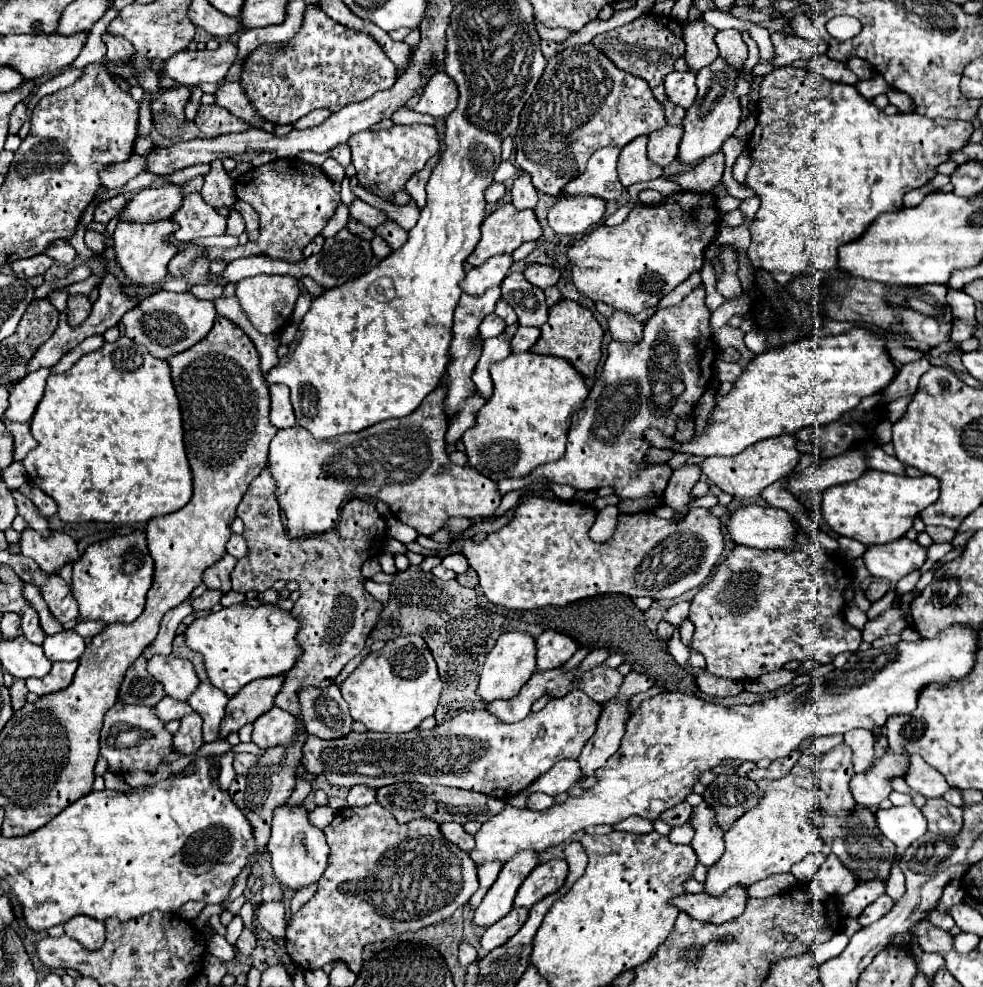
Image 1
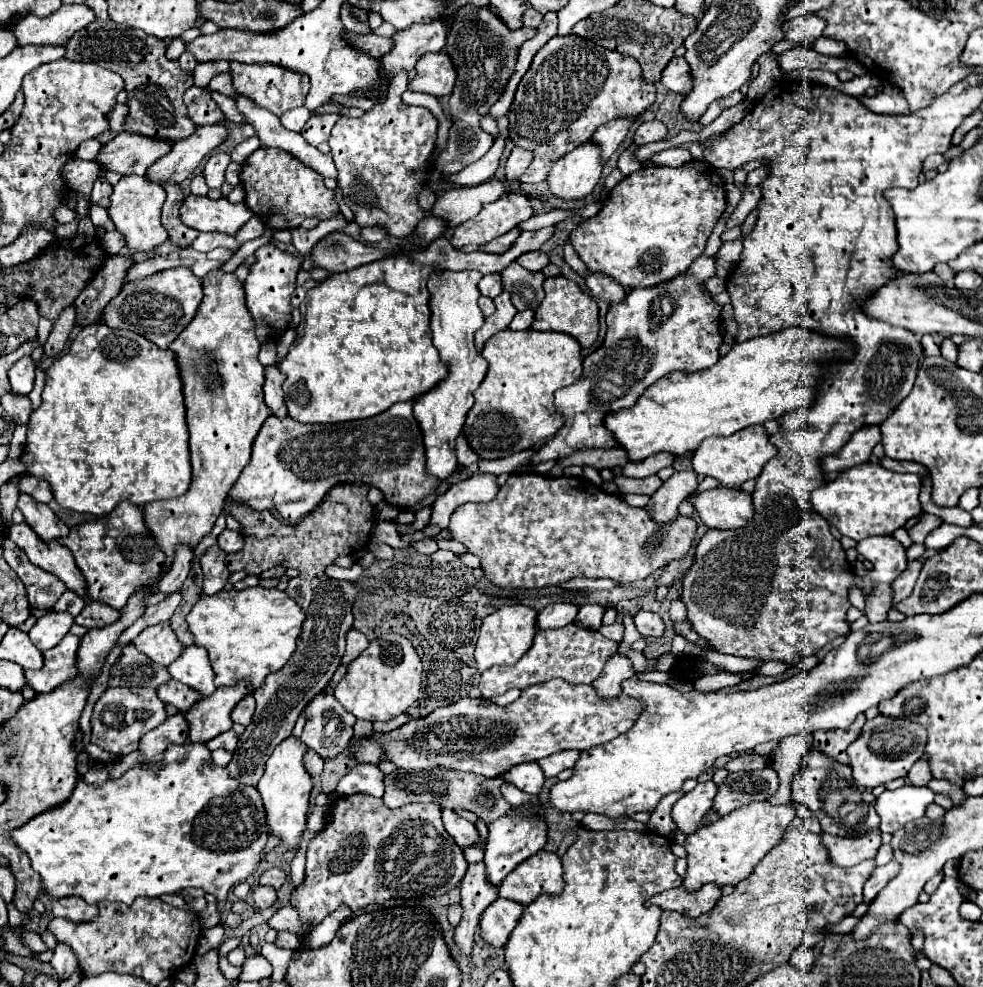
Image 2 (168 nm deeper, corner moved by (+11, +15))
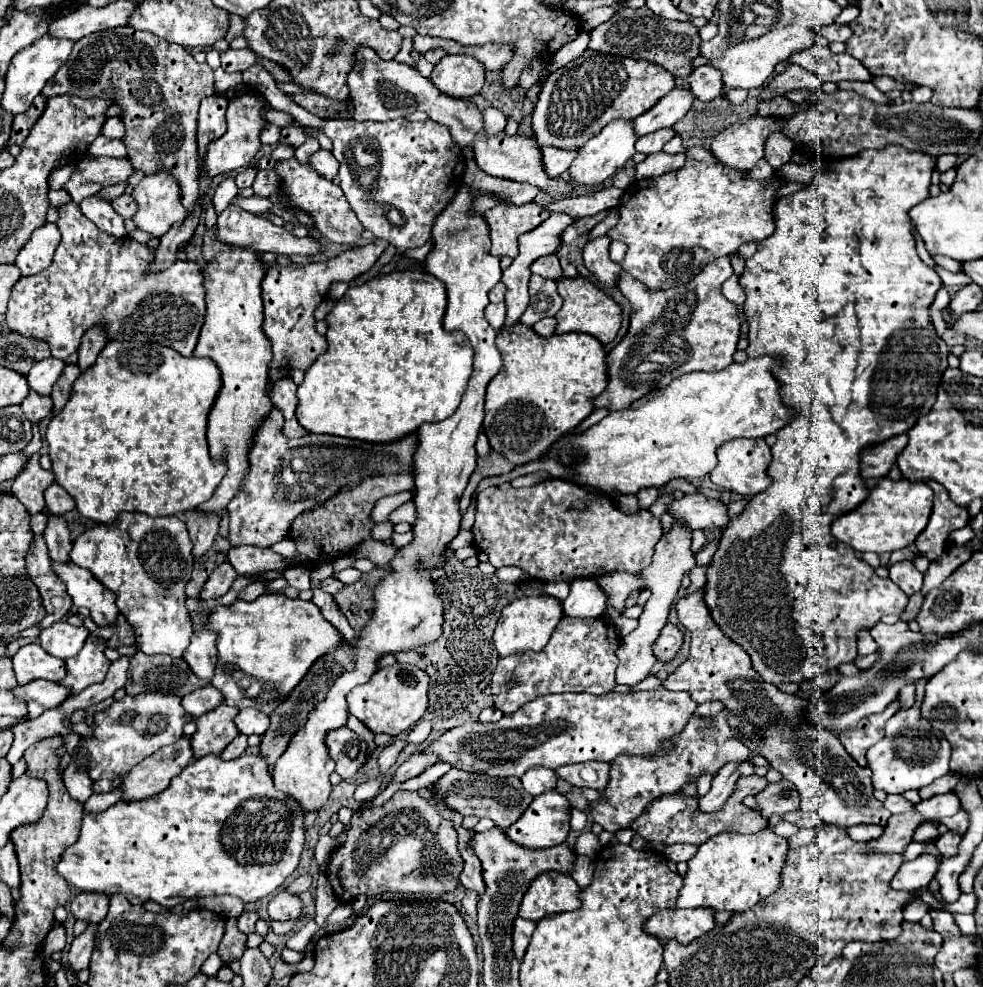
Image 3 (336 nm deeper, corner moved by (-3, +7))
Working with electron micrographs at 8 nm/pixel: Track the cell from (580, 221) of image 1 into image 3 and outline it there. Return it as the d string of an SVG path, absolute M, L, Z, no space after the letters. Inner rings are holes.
M611 121L611 125L603 127L599 135L595 135L587 145L579 149L579 155L571 163L571 179L579 185L601 185L605 179L613 177L633 155L635 155L635 141L637 133L633 129L633 121Z

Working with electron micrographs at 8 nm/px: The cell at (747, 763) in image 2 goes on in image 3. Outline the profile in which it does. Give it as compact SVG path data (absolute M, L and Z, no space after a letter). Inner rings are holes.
M751 775L751 777L739 777L733 795L725 801L723 809L715 811L715 813L703 813L699 809L699 797L687 797L683 793L671 793L667 797L659 797L655 799L643 813L639 819L631 821L631 829L641 835L651 851L655 853L663 853L665 847L673 845L673 843L693 843L693 845L701 845L705 843L711 835L719 835L719 833L759 833L767 827L767 819L755 811L749 811L749 808L743 805L743 797L747 795L757 795L759 791L763 791L767 787L767 779L759 777L759 775Z

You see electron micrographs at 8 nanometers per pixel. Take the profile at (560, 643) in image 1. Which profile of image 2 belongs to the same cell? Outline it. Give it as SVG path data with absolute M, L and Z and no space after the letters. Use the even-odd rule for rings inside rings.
M551 603L537 615L537 629L561 629L575 621L579 607L573 603Z

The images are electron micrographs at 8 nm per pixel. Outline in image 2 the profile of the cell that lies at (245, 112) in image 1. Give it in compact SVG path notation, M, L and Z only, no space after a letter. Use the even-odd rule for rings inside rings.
M235 95L233 99L235 99L235 105L237 105L239 113L243 113L245 121L255 127L257 137L261 139L263 147L285 149L285 151L293 153L301 163L305 163L311 169L315 169L317 173L321 173L323 177L337 179L337 167L333 165L333 157L329 153L325 155L317 147L309 145L301 137L301 133L285 129L277 115L269 113L267 109L261 109L261 107L253 105L253 101L249 101L249 97Z

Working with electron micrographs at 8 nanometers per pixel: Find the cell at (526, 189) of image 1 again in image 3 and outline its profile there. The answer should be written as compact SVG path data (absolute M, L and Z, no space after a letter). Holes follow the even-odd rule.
M545 145L543 147L543 163L545 163L545 171L551 177L559 177L563 175L571 161L577 157L577 149L555 149L553 145Z

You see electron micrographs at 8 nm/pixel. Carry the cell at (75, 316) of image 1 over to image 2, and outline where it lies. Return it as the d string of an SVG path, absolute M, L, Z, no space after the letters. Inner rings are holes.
M69 305L61 311L61 317L57 317L57 321L53 321L51 335L43 347L45 357L55 357L65 349L65 343L67 343L67 337L71 333L73 325L75 325L75 305Z

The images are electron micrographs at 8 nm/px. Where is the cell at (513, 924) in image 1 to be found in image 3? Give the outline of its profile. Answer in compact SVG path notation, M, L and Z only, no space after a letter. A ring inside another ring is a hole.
M517 917L517 919L515 919L513 951L515 951L515 957L517 957L517 959L523 959L525 949L527 949L529 941L531 941L533 931L535 931L535 923L533 923L533 921L527 921L527 919L521 919L521 917Z

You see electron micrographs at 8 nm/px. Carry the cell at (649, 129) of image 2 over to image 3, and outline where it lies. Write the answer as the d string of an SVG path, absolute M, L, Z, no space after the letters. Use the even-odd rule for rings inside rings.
M659 129L655 133L647 133L643 137L637 139L637 151L639 153L645 153L645 155L651 155L651 153L657 153L663 149L663 145L675 135L673 129Z

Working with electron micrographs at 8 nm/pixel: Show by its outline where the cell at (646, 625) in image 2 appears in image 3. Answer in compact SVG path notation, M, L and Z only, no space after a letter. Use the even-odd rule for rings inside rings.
M667 623L663 627L663 633L659 633L657 641L655 641L655 657L661 663L669 663L677 657L679 649L683 645L683 633L679 631L677 625Z

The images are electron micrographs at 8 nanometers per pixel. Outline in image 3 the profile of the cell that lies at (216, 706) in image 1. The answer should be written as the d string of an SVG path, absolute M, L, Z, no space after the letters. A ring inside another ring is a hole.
M207 621L205 629L193 633L187 653L183 653L183 659L189 663L189 667L199 679L211 681L217 665L217 649L215 649L215 633L211 633L211 629L207 627Z

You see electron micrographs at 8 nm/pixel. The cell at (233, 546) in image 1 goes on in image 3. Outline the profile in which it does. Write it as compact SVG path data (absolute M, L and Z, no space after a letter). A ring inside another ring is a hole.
M249 545L233 547L229 551L227 561L233 565L233 569L239 575L259 575L265 571L283 573L287 569L285 557L277 555L271 549L259 549L259 547L249 547Z

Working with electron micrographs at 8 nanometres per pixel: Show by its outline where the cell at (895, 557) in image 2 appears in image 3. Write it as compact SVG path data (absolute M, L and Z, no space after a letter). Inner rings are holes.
M901 561L901 563L891 565L889 577L891 577L891 581L893 581L899 589L903 589L909 597L921 591L923 573L919 573L911 561Z

